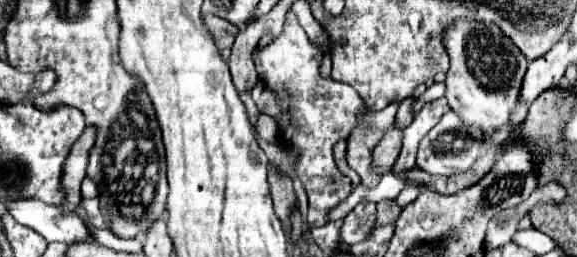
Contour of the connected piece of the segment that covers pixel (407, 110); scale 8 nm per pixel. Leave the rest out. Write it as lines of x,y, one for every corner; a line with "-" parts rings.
408,97
400,103
394,122
397,128
403,130
412,123
415,117
411,109
413,101
415,101
415,98

